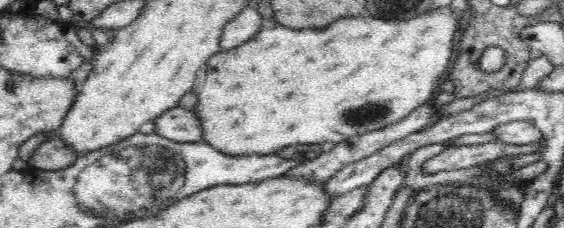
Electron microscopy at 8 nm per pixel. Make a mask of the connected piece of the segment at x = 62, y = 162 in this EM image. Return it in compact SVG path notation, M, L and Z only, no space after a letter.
M56 135L34 151L34 157L28 161L28 167L54 171L74 165L78 158L78 154L70 150Z

